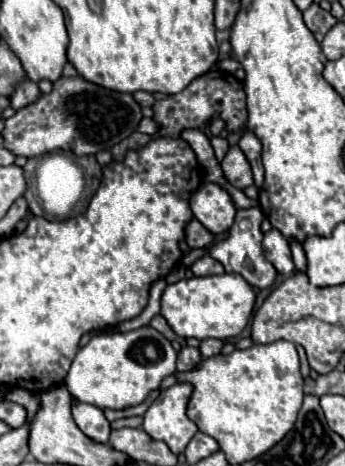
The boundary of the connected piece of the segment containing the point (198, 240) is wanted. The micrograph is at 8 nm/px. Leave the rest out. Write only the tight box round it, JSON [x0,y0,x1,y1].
[186,219,214,249]

